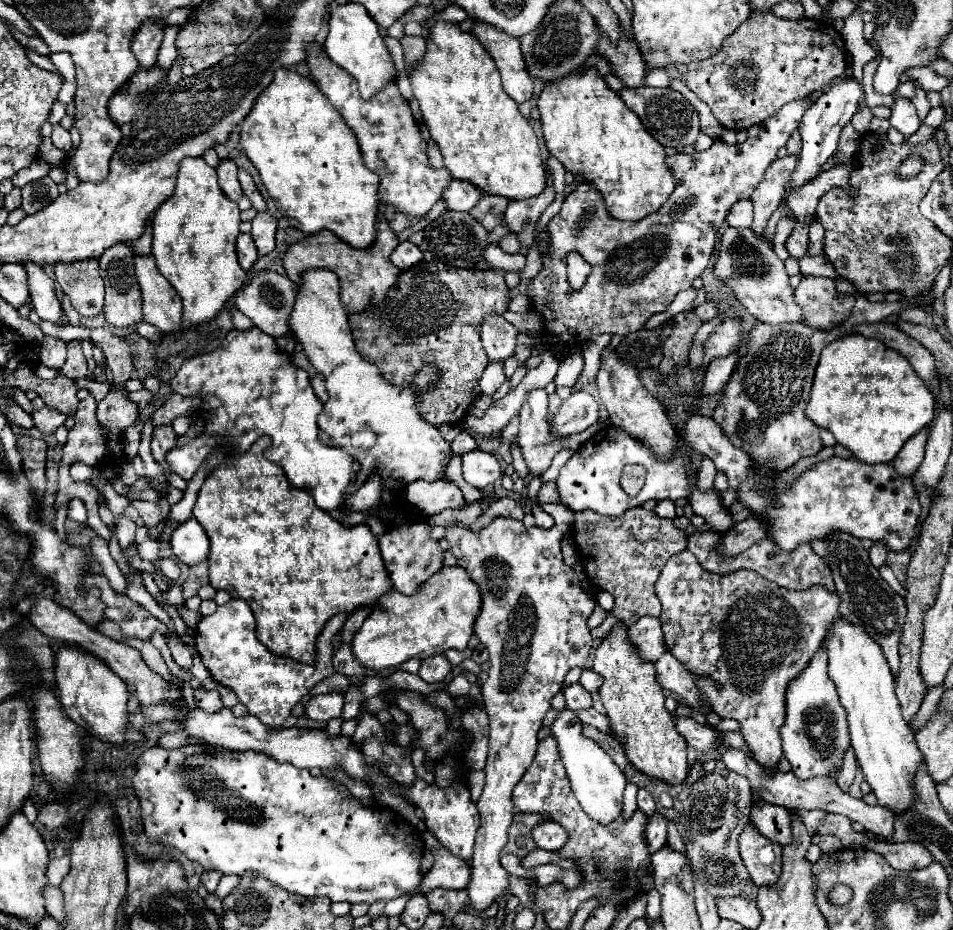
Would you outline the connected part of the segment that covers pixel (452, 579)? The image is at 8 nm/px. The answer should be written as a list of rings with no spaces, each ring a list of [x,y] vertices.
[[[461,566],[443,568],[443,570],[435,572],[427,582],[423,582],[419,586],[419,590],[411,596],[399,594],[395,590],[389,590],[387,594],[383,594],[377,600],[377,604],[373,606],[367,620],[363,622],[361,630],[355,632],[355,636],[351,640],[351,652],[353,652],[355,660],[361,662],[365,668],[375,670],[375,672],[383,672],[389,668],[397,668],[411,658],[425,660],[427,656],[441,654],[447,648],[463,650],[463,648],[467,648],[467,640],[473,634],[473,622],[479,612],[479,606],[481,606],[479,588],[469,580],[469,576],[461,570]]]

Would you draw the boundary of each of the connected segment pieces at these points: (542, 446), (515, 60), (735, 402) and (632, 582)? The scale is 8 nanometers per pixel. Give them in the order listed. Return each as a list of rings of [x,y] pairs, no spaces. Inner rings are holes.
[[[535,390],[535,392],[529,396],[529,400],[523,404],[523,408],[521,408],[517,442],[519,442],[521,450],[523,450],[523,456],[525,456],[529,474],[531,474],[531,476],[541,476],[541,474],[551,466],[553,456],[555,456],[559,450],[563,450],[563,446],[567,446],[567,448],[576,451],[599,431],[600,426],[596,423],[584,431],[567,438],[557,438],[557,436],[553,436],[551,430],[549,430],[549,424],[547,424],[547,392],[545,392],[545,390]]]
[[[475,22],[471,30],[483,48],[493,56],[497,70],[501,74],[503,90],[517,102],[523,104],[533,98],[533,78],[527,72],[521,44],[517,38],[511,38],[507,32],[487,26],[485,22]]]
[[[857,296],[857,304],[849,320],[829,332],[811,330],[803,324],[791,322],[777,326],[757,322],[749,332],[747,354],[737,362],[717,406],[717,412],[721,412],[725,418],[725,428],[721,428],[723,434],[733,446],[749,454],[757,470],[769,468],[779,472],[793,466],[803,456],[817,454],[821,450],[819,428],[805,416],[803,410],[809,402],[811,382],[815,374],[813,370],[817,368],[823,346],[831,344],[841,336],[853,334],[855,326],[885,322],[891,314],[918,304],[920,300],[917,299],[908,302],[869,302],[867,298]]]
[[[637,506],[637,508],[629,508],[623,516],[594,516],[596,513],[593,510],[584,510],[582,512],[575,512],[575,524],[573,524],[573,536],[575,536],[575,548],[577,548],[577,552],[579,552],[579,558],[581,558],[581,562],[583,562],[583,566],[585,566],[585,574],[587,574],[587,578],[589,578],[589,582],[591,582],[591,586],[593,588],[597,588],[597,590],[609,590],[613,596],[615,596],[615,606],[611,610],[610,614],[607,616],[607,620],[601,624],[601,626],[597,626],[597,628],[593,628],[591,630],[591,636],[593,638],[603,638],[603,636],[607,636],[609,634],[609,630],[617,624],[617,622],[623,622],[625,626],[631,626],[633,622],[637,622],[641,616],[659,616],[661,614],[661,604],[659,604],[659,598],[657,598],[657,594],[655,594],[655,582],[657,582],[657,578],[659,578],[659,574],[661,574],[661,568],[663,568],[663,564],[675,554],[675,552],[681,552],[681,550],[685,550],[685,538],[687,538],[687,534],[683,532],[683,530],[679,530],[679,528],[675,528],[675,524],[673,524],[673,520],[671,518],[659,518],[655,512],[647,512],[643,506]]]

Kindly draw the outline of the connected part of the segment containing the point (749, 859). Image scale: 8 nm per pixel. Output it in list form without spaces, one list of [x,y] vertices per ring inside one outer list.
[[[749,822],[743,832],[739,834],[739,850],[741,850],[741,858],[743,864],[747,866],[751,878],[755,880],[757,886],[765,886],[771,882],[777,882],[779,874],[781,874],[781,846],[769,838],[765,838],[755,826],[753,822]]]

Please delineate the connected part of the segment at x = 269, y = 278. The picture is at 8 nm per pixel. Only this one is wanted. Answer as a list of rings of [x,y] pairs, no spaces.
[[[261,270],[257,272],[249,284],[245,284],[237,294],[235,294],[235,306],[253,320],[253,324],[263,330],[265,334],[279,338],[289,334],[287,328],[287,318],[293,310],[293,302],[295,302],[295,284],[291,286],[291,280],[283,274],[277,274],[273,270]]]

